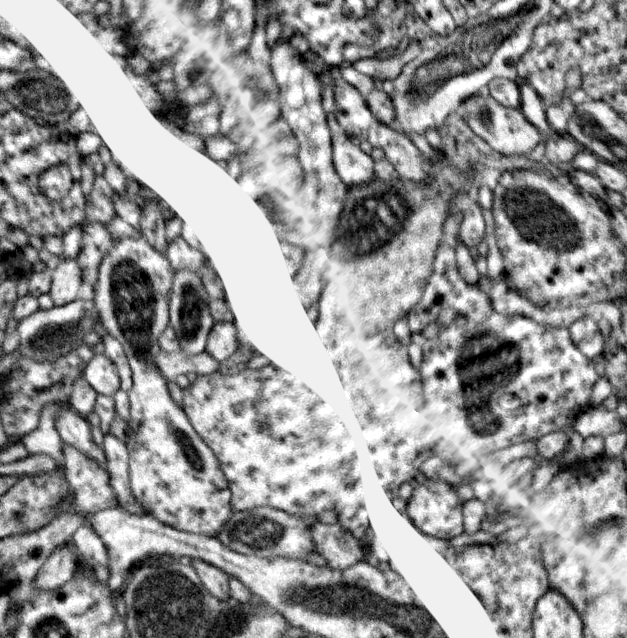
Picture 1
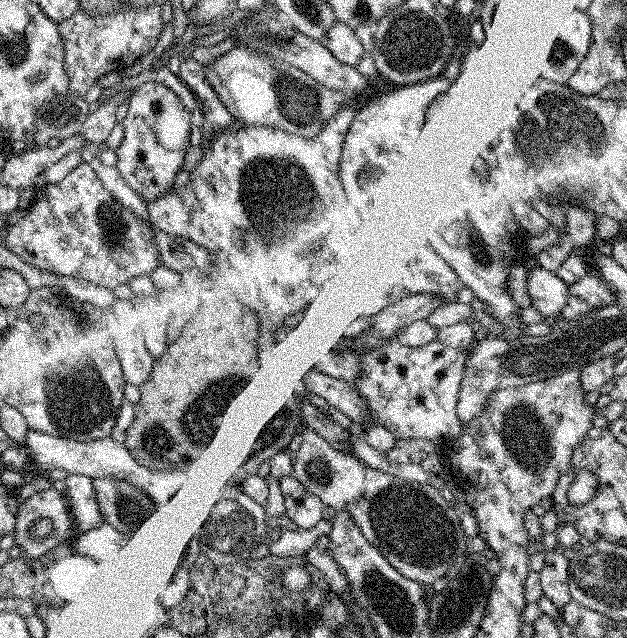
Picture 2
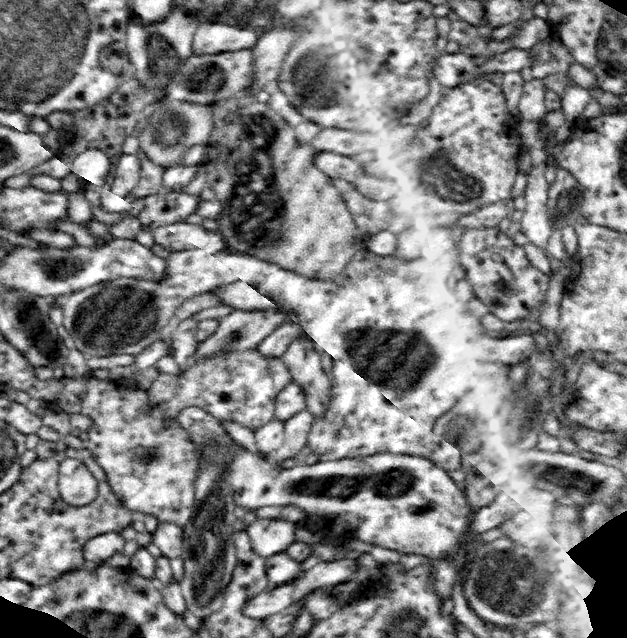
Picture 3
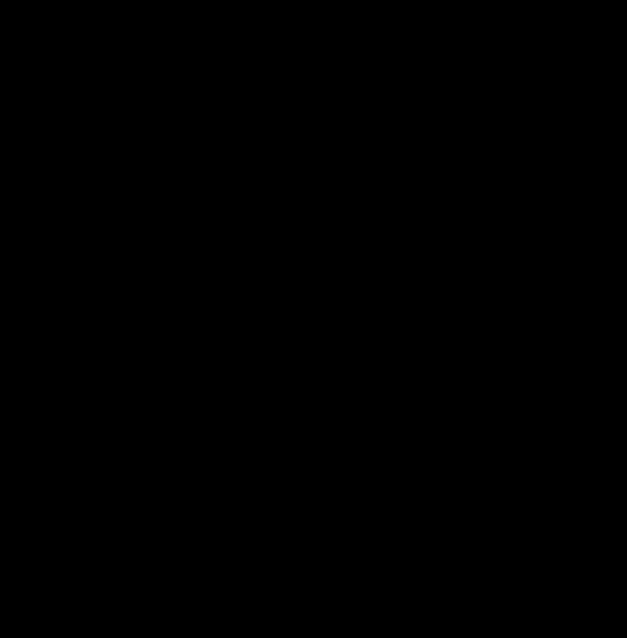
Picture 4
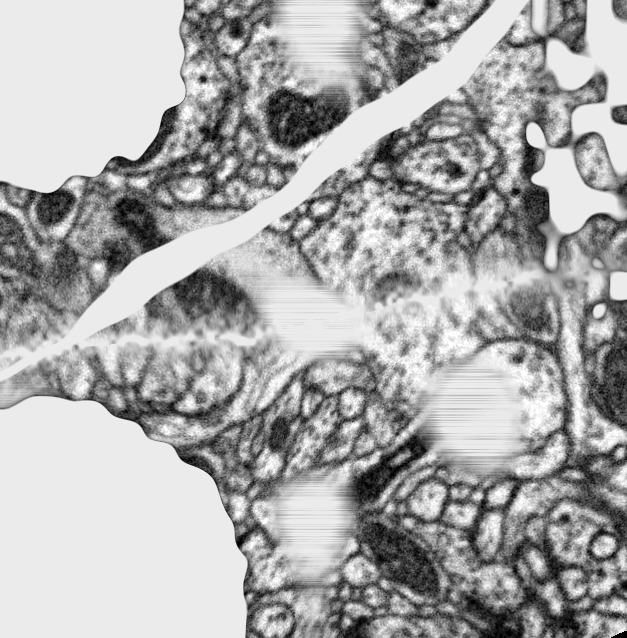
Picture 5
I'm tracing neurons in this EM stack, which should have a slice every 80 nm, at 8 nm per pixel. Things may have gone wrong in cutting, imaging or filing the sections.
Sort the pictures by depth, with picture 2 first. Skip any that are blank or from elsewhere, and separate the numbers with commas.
2, 3, 5, 1

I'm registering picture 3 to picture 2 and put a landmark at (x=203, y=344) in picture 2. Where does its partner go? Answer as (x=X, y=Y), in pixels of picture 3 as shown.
(x=321, y=207)

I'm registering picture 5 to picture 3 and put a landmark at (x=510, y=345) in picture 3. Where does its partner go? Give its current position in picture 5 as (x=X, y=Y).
(x=487, y=197)

